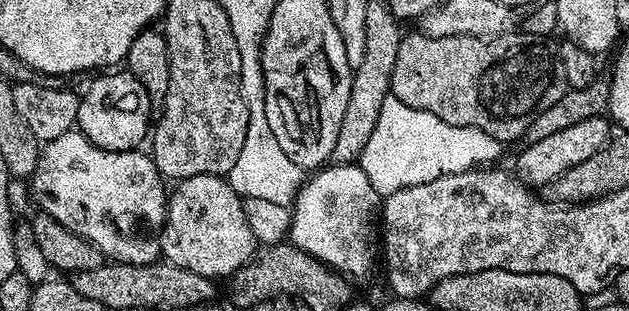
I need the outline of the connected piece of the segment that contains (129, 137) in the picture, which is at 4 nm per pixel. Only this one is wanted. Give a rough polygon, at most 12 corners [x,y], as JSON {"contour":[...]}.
{"contour":[[129,71],[99,75],[77,129],[108,152],[133,151],[152,105]]}

